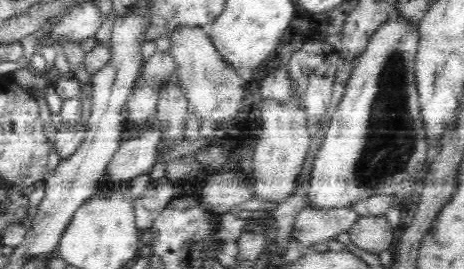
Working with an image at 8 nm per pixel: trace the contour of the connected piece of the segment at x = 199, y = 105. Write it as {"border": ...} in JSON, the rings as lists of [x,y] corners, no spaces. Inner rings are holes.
{"border":[[[179,26],[170,35],[170,52],[177,65],[176,78],[187,96],[190,111],[202,123],[203,117],[223,119],[235,115],[243,101],[246,86],[237,69],[228,65],[217,52],[207,28]]]}

